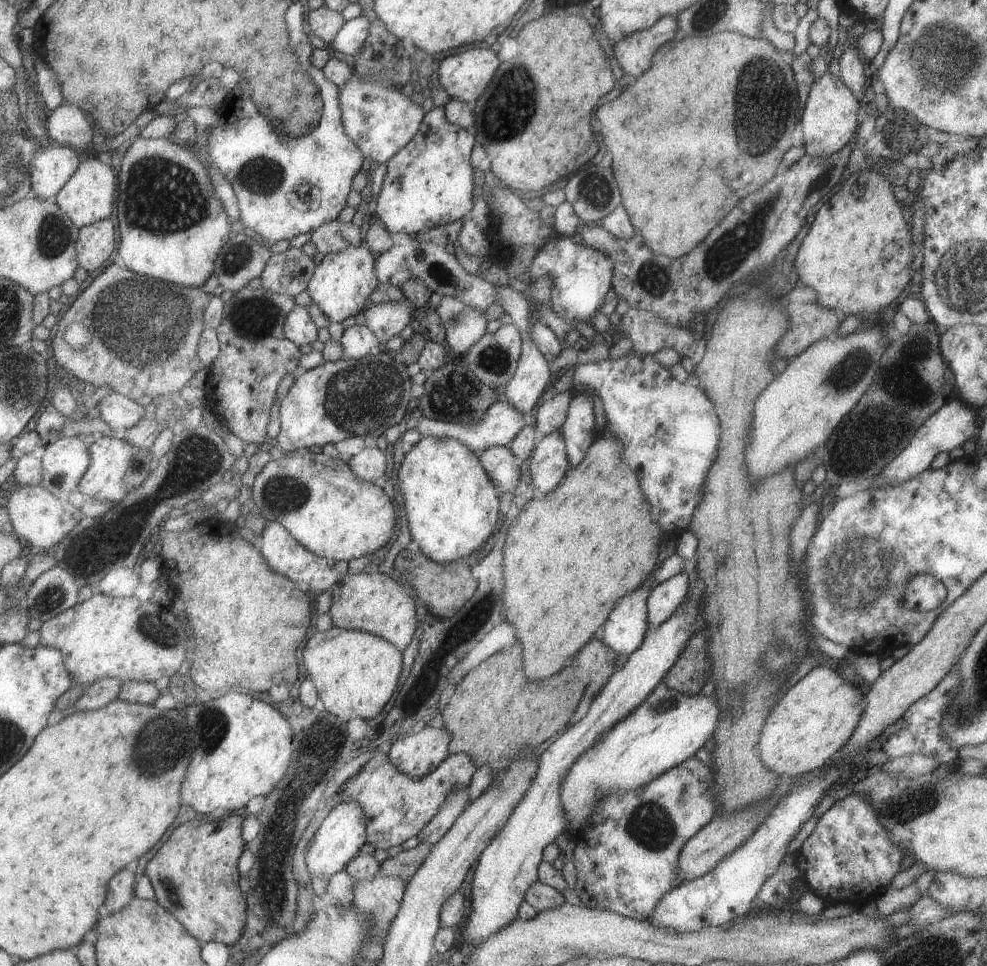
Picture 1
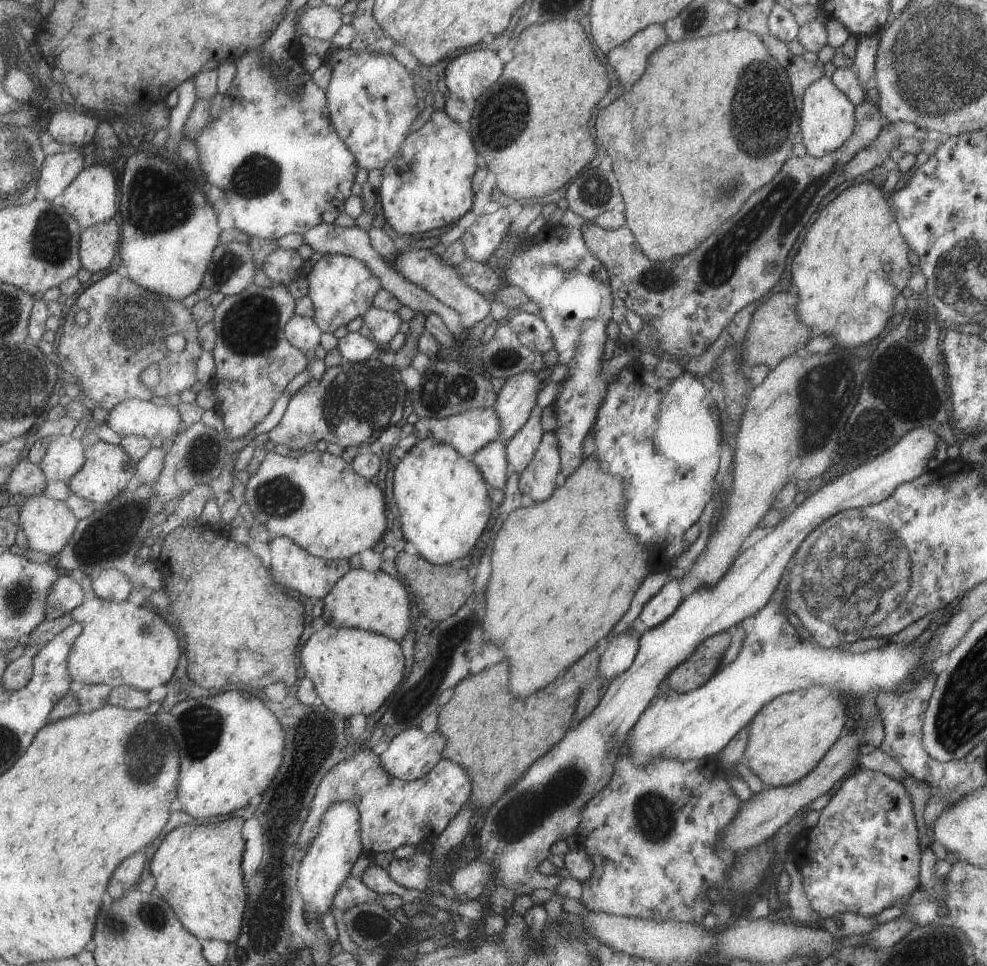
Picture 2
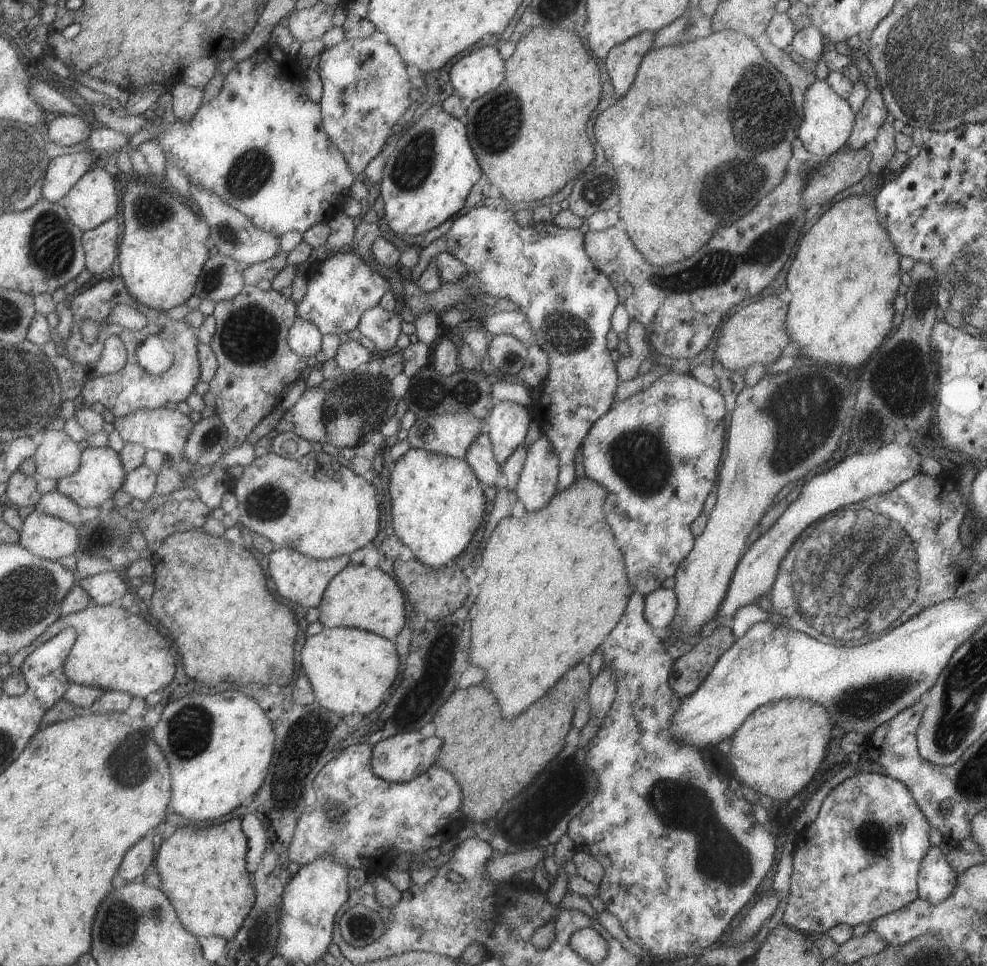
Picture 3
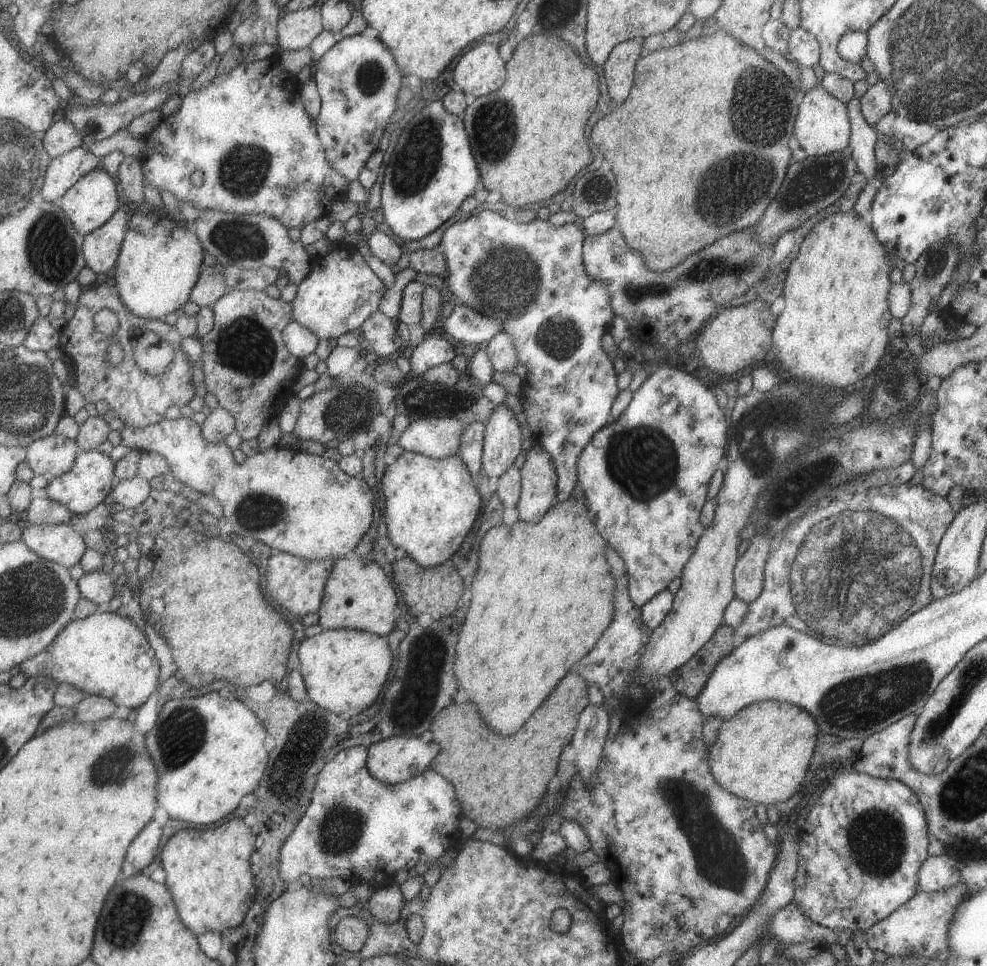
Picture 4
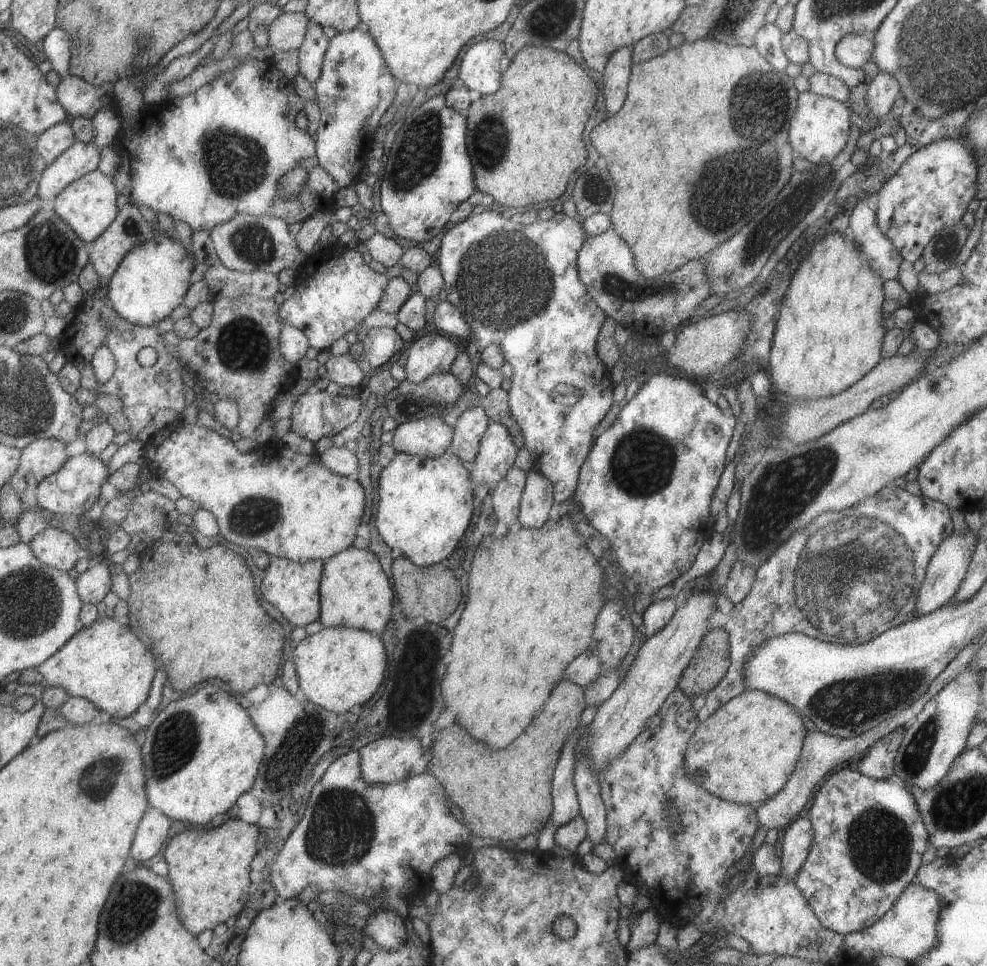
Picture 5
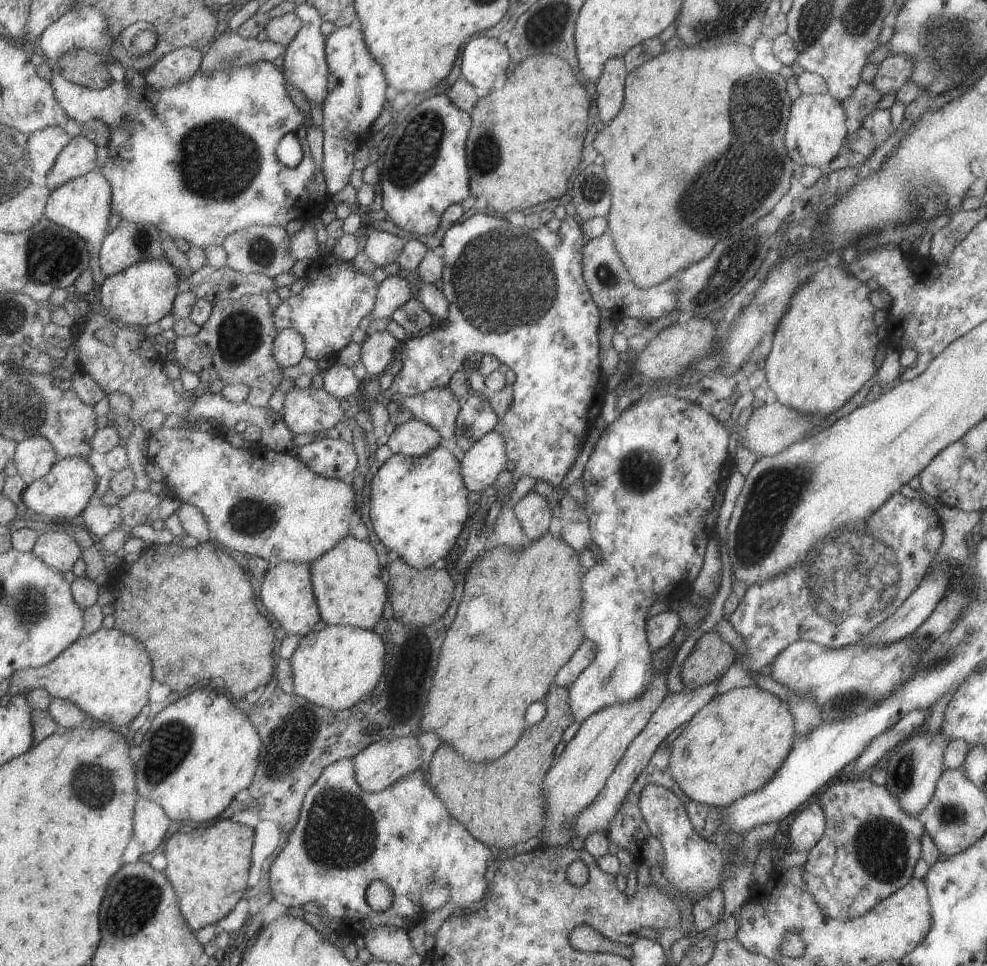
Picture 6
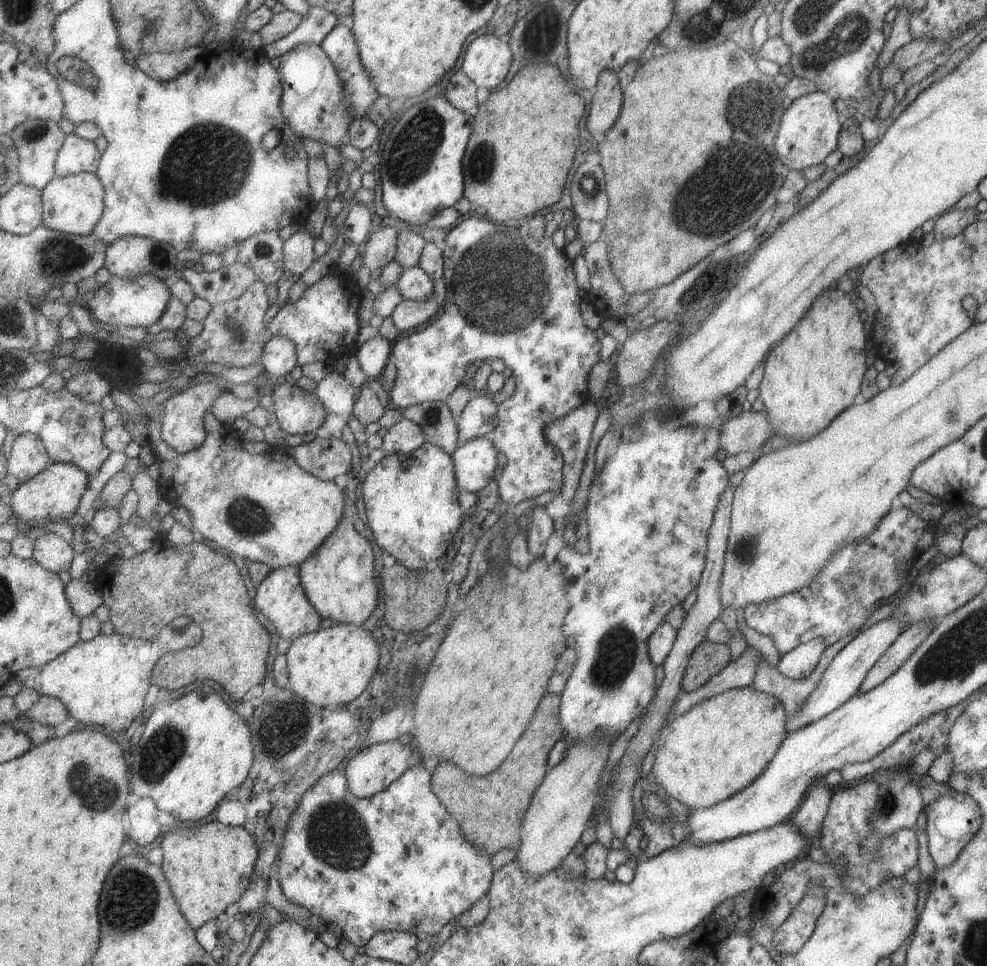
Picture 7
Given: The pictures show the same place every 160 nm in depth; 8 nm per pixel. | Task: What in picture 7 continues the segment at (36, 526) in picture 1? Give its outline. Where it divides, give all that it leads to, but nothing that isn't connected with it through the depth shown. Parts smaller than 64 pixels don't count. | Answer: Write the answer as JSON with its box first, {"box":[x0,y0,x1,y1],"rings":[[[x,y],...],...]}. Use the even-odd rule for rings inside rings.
{"box":[34,532,76,574],"rings":[[[50,532],[34,544],[34,558],[41,566],[57,574],[70,571],[76,553],[65,538]]]}

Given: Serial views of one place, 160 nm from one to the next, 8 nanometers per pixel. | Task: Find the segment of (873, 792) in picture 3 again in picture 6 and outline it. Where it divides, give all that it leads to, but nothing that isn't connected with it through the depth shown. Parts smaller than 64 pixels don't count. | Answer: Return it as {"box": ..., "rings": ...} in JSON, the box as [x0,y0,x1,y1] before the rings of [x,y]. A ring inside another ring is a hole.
{"box":[802,775,921,922],"rings":[[[867,775],[849,776],[837,780],[818,796],[818,805],[824,816],[824,831],[806,852],[802,868],[805,890],[812,896],[818,910],[827,918],[841,922],[863,916],[878,902],[899,890],[912,876],[915,862],[921,854],[921,821],[901,810],[897,799],[883,785],[876,785]]]}

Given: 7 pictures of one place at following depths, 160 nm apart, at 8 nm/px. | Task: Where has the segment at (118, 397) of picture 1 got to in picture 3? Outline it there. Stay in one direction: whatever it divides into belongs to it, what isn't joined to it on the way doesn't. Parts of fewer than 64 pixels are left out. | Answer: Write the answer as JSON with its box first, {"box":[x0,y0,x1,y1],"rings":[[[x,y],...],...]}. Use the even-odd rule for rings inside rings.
{"box":[113,407,196,460],"rings":[[[166,407],[155,410],[137,410],[129,416],[117,417],[113,424],[125,443],[143,444],[147,450],[157,449],[175,460],[184,458],[183,452],[196,426],[193,420],[185,416],[183,412],[169,410]]]}

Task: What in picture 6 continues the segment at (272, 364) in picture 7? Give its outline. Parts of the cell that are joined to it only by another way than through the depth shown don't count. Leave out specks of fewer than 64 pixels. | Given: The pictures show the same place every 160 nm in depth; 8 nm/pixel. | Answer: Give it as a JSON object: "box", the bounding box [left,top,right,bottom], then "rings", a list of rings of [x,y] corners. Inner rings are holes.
{"box":[274,330,306,369],"rings":[[[281,330],[274,343],[274,355],[282,369],[299,365],[306,358],[303,336],[297,330]]]}

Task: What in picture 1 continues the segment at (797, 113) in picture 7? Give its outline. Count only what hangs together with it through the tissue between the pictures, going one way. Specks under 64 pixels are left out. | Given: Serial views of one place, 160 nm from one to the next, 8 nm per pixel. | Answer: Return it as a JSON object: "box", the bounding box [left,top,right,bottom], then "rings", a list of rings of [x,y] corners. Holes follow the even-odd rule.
{"box":[799,70,859,157],"rings":[[[827,70],[811,83],[803,112],[799,116],[804,152],[812,157],[828,157],[853,140],[857,132],[857,106],[859,100],[838,76]]]}

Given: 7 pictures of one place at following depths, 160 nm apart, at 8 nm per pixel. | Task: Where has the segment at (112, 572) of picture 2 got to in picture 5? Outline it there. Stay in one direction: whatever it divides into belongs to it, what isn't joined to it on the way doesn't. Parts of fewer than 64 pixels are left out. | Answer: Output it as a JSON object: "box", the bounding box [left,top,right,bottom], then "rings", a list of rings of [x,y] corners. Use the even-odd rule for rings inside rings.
{"box":[76,561,112,604],"rings":[[[105,561],[94,562],[76,581],[85,603],[99,604],[112,591],[112,572]]]}

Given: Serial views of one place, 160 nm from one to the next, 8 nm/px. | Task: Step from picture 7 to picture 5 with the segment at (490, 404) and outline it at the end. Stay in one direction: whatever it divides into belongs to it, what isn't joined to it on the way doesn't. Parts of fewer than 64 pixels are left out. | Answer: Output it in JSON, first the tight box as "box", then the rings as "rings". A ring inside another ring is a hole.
{"box":[452,407,492,467],"rings":[[[483,407],[466,410],[454,422],[456,430],[452,449],[471,467],[477,460],[483,436],[492,423]]]}

